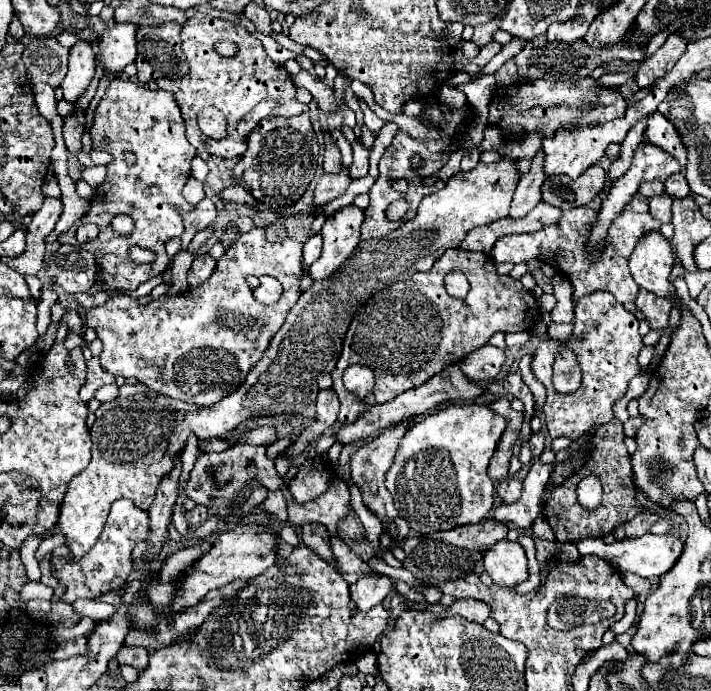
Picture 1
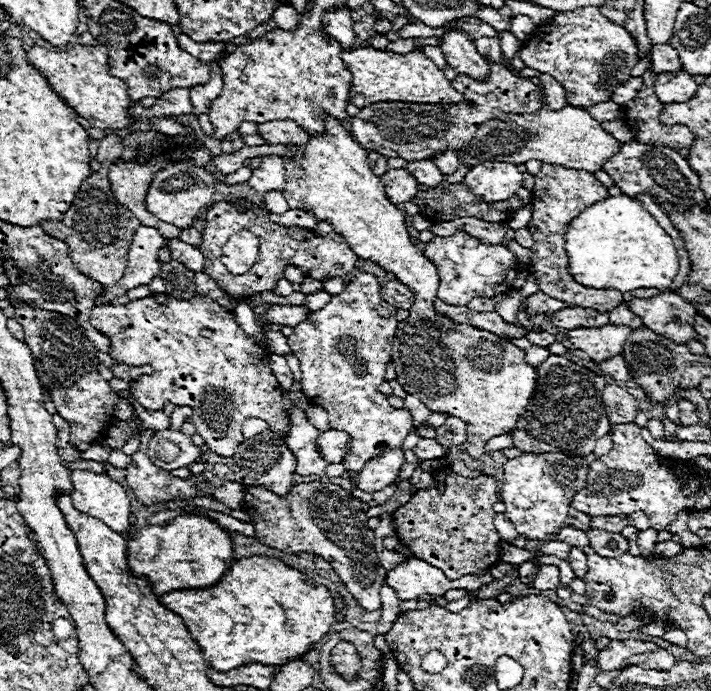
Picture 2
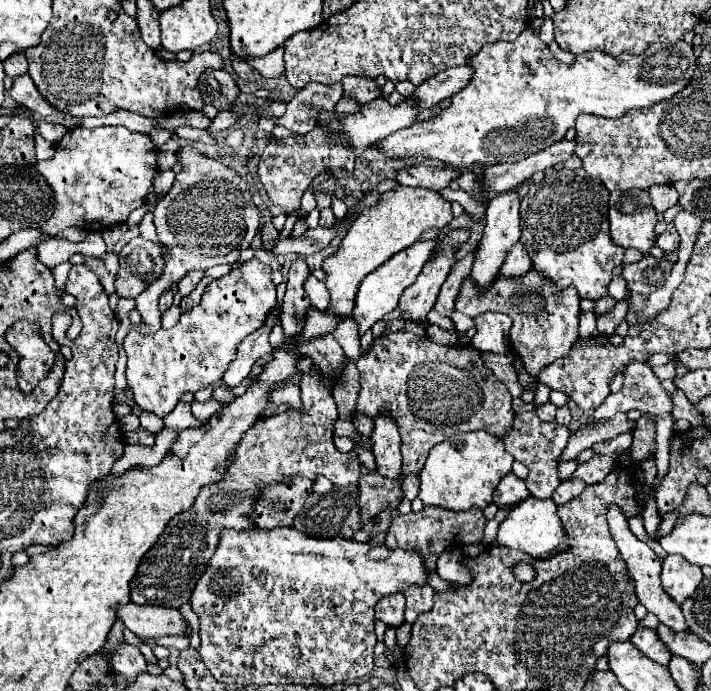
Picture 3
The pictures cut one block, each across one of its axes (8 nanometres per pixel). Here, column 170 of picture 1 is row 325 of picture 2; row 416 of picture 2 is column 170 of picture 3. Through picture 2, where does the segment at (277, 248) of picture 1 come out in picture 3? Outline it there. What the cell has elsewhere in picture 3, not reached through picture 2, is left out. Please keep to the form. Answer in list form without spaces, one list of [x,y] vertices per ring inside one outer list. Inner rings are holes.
[[[252,258],[252,260],[244,262],[240,268],[226,274],[224,278],[214,280],[206,288],[200,304],[196,304],[192,308],[192,312],[184,312],[174,328],[170,328],[170,330],[162,328],[156,334],[146,336],[146,338],[140,336],[138,332],[130,332],[124,338],[122,346],[128,356],[126,378],[128,378],[128,386],[134,394],[134,400],[142,410],[152,412],[162,418],[174,410],[174,406],[178,404],[178,400],[184,392],[198,392],[198,390],[206,388],[208,384],[214,384],[222,378],[222,374],[228,368],[228,364],[232,362],[232,358],[236,358],[238,344],[248,334],[252,334],[254,330],[264,326],[264,316],[268,316],[268,310],[272,310],[276,306],[276,286],[272,284],[270,274],[272,274],[270,266]]]

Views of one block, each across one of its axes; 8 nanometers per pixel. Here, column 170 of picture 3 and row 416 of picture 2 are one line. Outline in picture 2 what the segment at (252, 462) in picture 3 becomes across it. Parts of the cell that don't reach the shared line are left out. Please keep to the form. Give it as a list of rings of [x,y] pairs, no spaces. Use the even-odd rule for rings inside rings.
[[[550,354],[536,366],[536,390],[530,406],[516,422],[516,430],[508,432],[514,446],[522,452],[566,452],[588,456],[598,438],[610,432],[610,422],[602,406],[602,390],[606,382],[592,370],[570,362],[564,356]]]

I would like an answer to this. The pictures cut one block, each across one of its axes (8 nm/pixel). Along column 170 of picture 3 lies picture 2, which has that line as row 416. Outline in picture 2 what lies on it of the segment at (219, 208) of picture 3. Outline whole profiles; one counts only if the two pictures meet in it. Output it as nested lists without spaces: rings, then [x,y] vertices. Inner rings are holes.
[[[152,294],[150,298],[134,300],[124,306],[116,304],[102,304],[92,310],[90,322],[96,330],[102,334],[108,334],[112,350],[110,356],[116,362],[124,362],[128,366],[142,366],[150,364],[154,368],[152,374],[142,374],[132,386],[132,396],[140,402],[142,408],[148,412],[160,412],[166,402],[172,402],[176,406],[190,406],[192,414],[186,418],[186,422],[192,422],[196,428],[196,434],[204,438],[204,444],[210,452],[232,458],[238,450],[238,446],[246,440],[242,434],[242,422],[246,418],[260,418],[270,424],[276,432],[286,432],[288,428],[288,416],[282,402],[282,388],[272,374],[270,360],[266,350],[262,350],[252,336],[240,330],[240,326],[234,320],[234,314],[218,306],[206,296],[194,296],[188,302],[180,302],[168,294]],[[204,328],[210,328],[214,332],[212,338],[204,338],[200,332]]]

